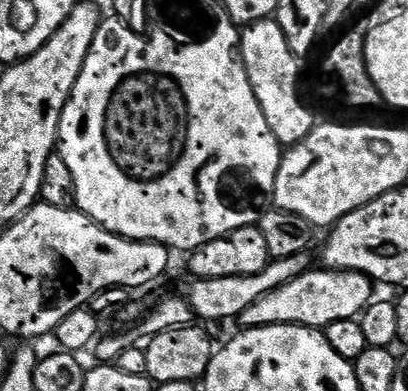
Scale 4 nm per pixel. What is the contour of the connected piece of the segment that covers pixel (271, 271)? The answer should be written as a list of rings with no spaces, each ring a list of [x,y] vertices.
[[[311,252],[290,255],[290,259],[269,260],[258,275],[226,275],[222,279],[193,280],[192,286],[186,292],[186,298],[192,311],[201,322],[204,321],[233,321],[235,322],[248,307],[257,303],[268,292],[282,287],[291,280],[298,279],[299,276],[313,268]]]

